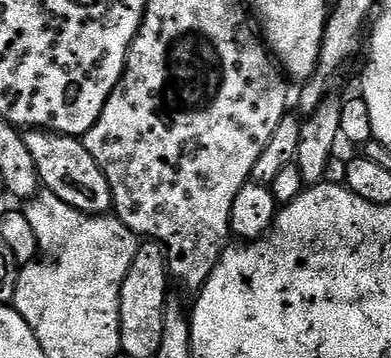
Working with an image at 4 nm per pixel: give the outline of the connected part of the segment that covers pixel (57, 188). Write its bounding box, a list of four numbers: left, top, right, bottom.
[23,129,112,215]

